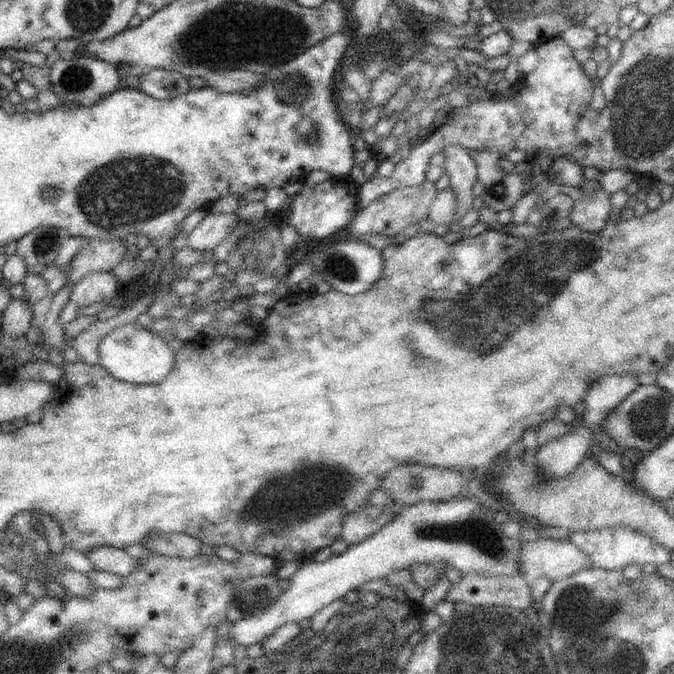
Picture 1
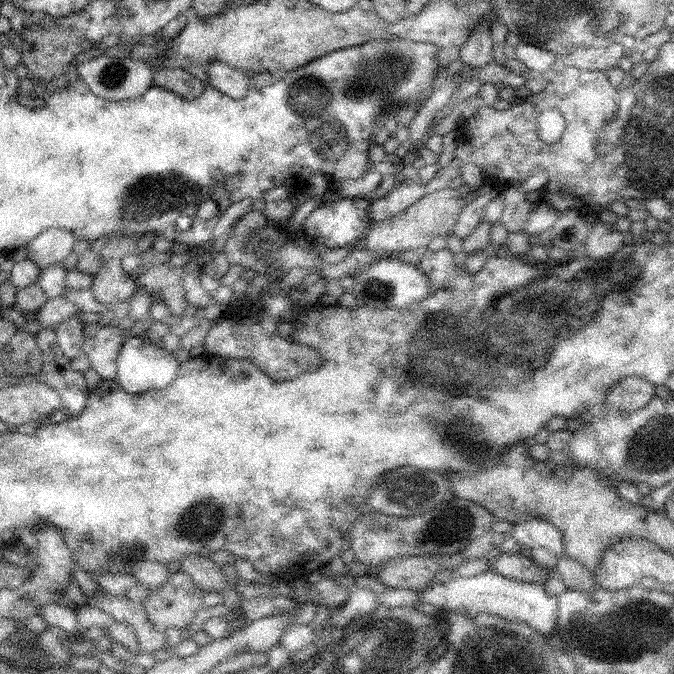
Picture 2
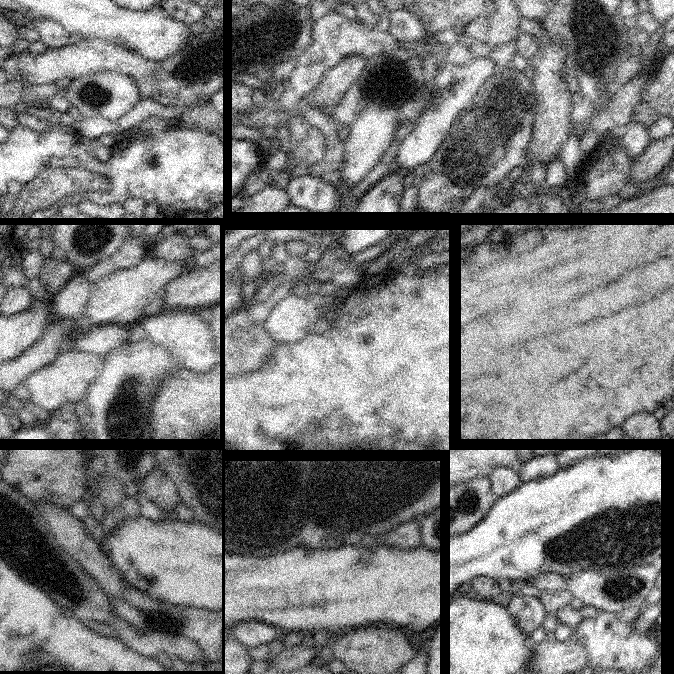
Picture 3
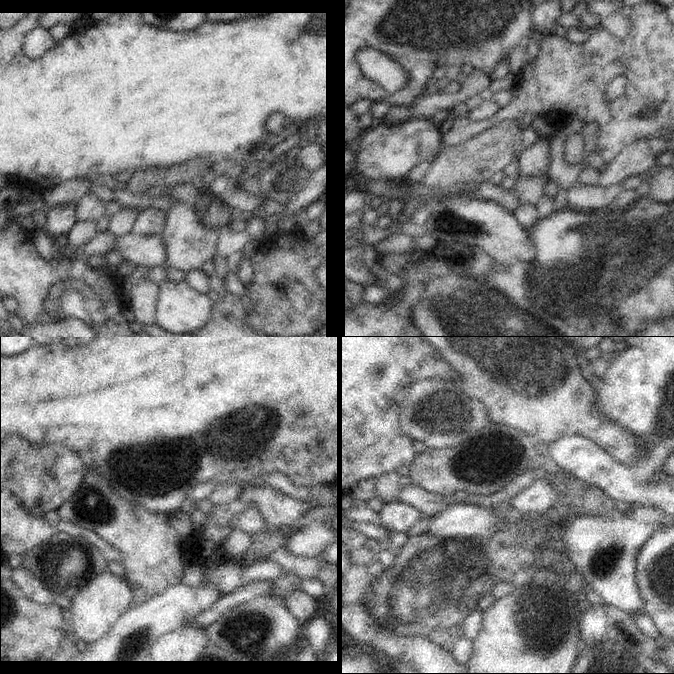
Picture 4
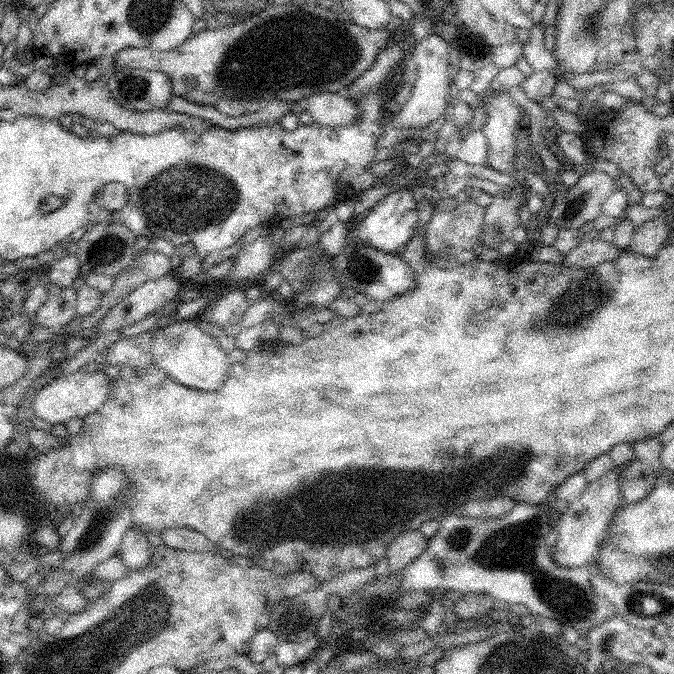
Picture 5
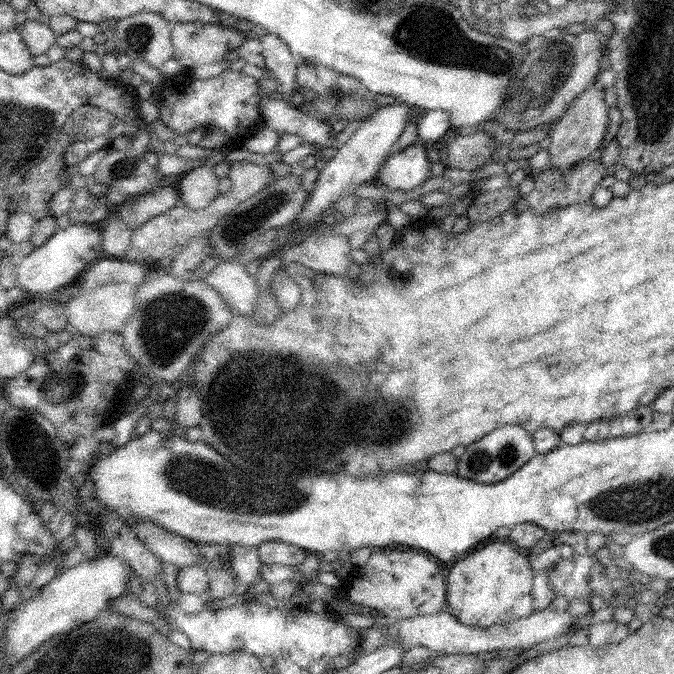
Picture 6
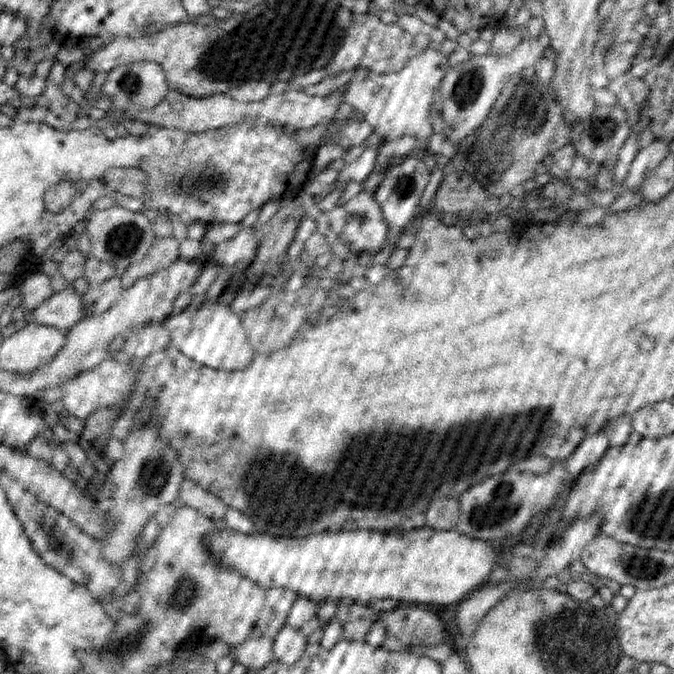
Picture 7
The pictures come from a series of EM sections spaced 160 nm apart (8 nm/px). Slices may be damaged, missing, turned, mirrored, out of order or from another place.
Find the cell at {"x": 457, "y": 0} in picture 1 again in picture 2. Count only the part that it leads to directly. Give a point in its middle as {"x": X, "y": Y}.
{"x": 478, "y": 50}

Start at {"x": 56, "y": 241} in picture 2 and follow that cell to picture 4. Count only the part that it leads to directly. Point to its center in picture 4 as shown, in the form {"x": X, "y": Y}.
{"x": 69, "y": 192}

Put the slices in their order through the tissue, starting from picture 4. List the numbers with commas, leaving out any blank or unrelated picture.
4, 2, 1, 5, 7, 3, 6

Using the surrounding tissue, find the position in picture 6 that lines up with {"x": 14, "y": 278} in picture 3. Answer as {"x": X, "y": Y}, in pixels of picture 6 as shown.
{"x": 58, "y": 209}

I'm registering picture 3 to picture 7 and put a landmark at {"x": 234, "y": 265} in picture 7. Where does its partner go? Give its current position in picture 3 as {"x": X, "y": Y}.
{"x": 205, "y": 262}

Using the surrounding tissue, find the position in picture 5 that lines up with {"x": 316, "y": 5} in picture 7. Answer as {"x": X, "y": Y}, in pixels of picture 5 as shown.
{"x": 318, "y": 33}

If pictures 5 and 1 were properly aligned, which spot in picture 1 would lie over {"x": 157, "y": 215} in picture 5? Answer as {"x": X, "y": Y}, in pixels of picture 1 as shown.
{"x": 96, "y": 209}

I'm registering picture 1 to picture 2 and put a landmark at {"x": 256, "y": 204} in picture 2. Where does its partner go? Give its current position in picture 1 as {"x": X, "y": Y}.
{"x": 241, "y": 196}

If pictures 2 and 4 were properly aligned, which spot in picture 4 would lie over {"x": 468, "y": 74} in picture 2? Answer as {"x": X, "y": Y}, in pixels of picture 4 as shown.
{"x": 530, "y": 5}

